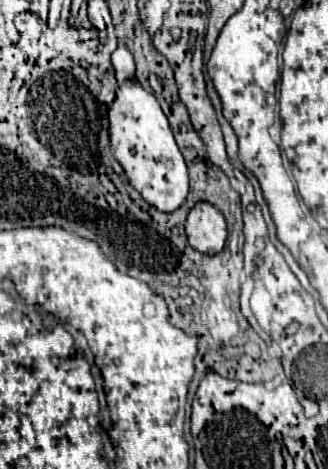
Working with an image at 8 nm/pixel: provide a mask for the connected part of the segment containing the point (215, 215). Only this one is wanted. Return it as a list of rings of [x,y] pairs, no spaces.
[[[197,202],[187,216],[187,240],[203,254],[217,254],[227,240],[227,224],[223,214],[209,202]]]

